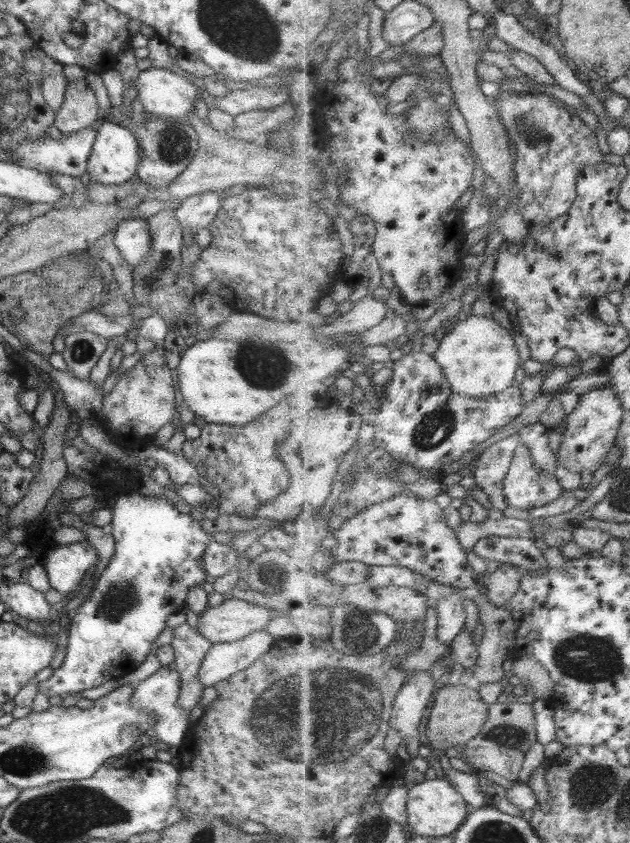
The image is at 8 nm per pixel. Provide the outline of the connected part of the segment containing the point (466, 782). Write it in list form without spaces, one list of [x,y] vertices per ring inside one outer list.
[[[443,762],[439,766],[443,773],[447,775],[450,783],[455,786],[455,790],[463,796],[465,803],[471,805],[474,809],[489,806],[489,795],[480,790],[475,777],[475,770],[470,773],[461,772],[453,769],[448,763]]]

